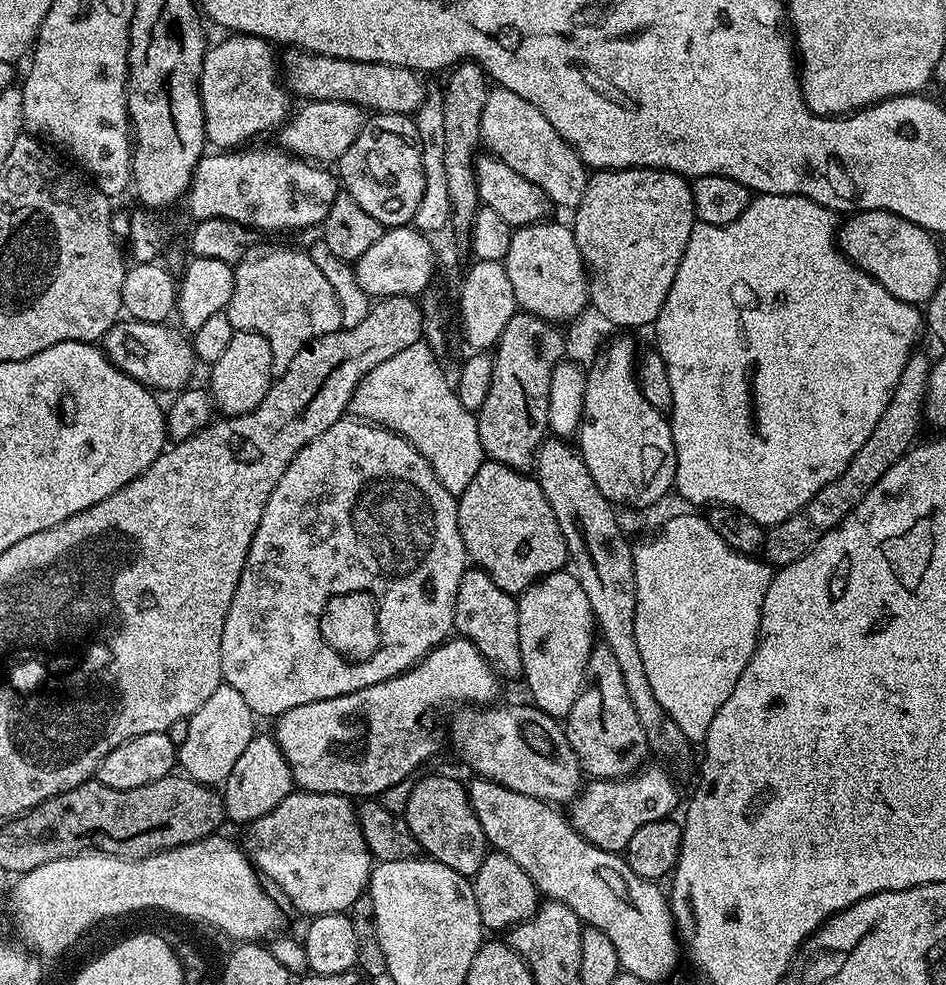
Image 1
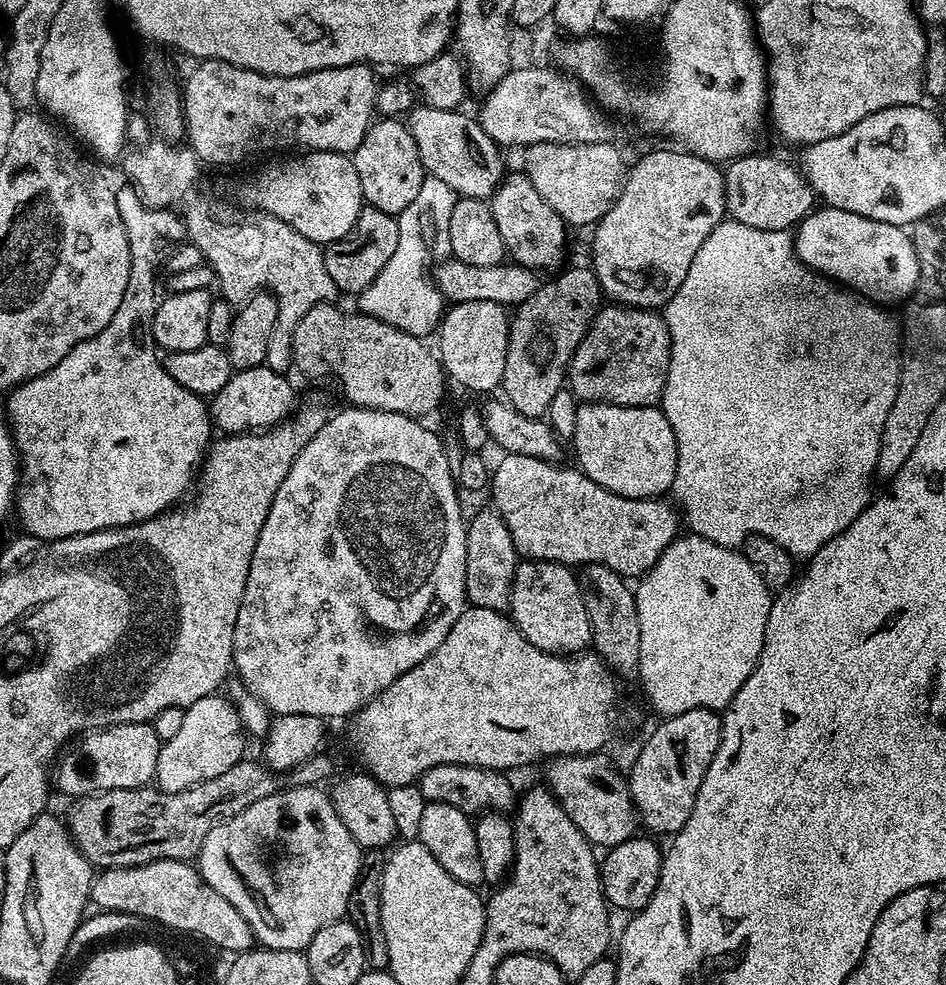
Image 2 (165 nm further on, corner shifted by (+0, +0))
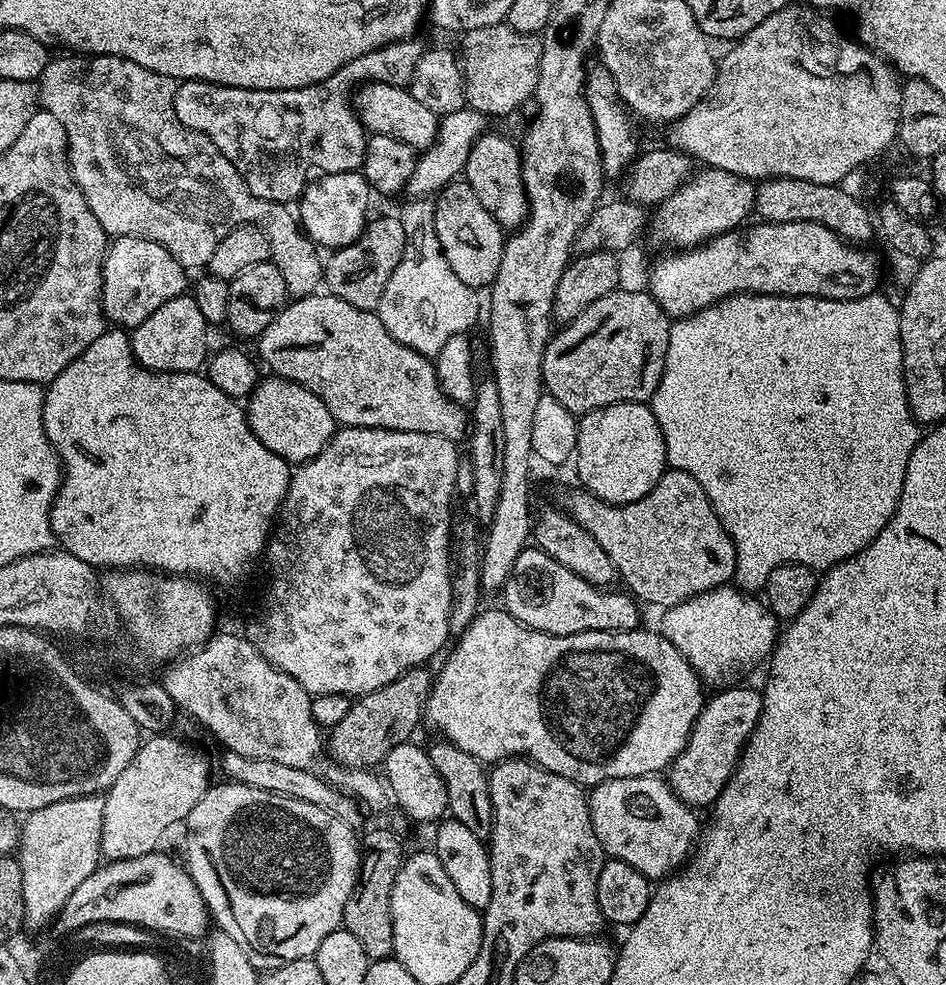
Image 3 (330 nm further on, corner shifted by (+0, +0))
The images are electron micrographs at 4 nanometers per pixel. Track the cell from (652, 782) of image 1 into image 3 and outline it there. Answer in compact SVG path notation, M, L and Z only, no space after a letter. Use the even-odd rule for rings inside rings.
M725 687L725 692L717 696L709 695L705 699L704 709L694 722L686 746L666 769L666 783L672 787L673 794L683 804L697 809L707 809L716 803L718 794L736 769L740 755L744 752L744 744L749 734L756 729L764 708L763 695L757 689L755 692L752 688L730 687Z

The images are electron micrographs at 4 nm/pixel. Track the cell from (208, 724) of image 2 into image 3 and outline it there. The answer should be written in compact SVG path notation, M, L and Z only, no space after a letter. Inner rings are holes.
M172 734L149 735L134 754L130 766L103 793L101 857L111 862L142 858L142 854L157 851L164 831L179 820L187 821L190 810L198 806L198 798L206 794L209 786L206 757L191 752Z

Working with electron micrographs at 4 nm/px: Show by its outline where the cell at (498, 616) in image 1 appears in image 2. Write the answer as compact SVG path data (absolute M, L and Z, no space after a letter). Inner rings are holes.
M485 506L476 517L467 521L466 527L466 586L467 603L474 608L504 612L512 602L512 579L516 573L518 557L510 538L510 530L500 513Z

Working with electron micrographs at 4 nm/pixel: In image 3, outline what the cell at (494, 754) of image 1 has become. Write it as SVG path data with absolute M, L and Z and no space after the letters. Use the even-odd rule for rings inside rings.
M656 774L614 778L595 785L588 796L588 809L592 829L605 853L613 860L634 866L634 870L649 878L664 878L673 870L679 869L687 861L702 831L702 820L695 816L697 813L689 805L683 804L673 794L672 787Z

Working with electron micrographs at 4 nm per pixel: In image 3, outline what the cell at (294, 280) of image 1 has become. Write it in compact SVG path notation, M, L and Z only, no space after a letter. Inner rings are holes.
M60 54L57 60L56 57L49 59L46 70L38 81L38 100L43 111L54 114L54 118L58 118L58 122L62 122L62 130L66 130L68 165L74 174L74 182L78 182L78 186L86 198L86 206L90 206L90 210L94 210L94 218L98 218L98 222L102 222L102 230L107 232L109 237L133 236L134 238L146 238L150 242L158 242L158 246L166 246L166 250L170 250L170 254L174 254L174 258L178 258L178 262L186 270L203 269L207 265L210 254L214 254L214 250L218 250L222 238L226 238L226 234L230 234L230 230L243 224L252 224L255 228L260 228L262 234L266 234L266 238L270 242L271 263L276 264L282 278L286 278L289 297L299 298L313 295L322 284L322 256L319 256L321 253L318 251L317 245L312 243L308 233L300 227L300 221L289 205L270 202L266 198L258 198L254 194L250 194L242 174L220 153L218 146L214 146L214 142L210 142L210 138L206 138L201 132L190 130L186 126L182 126L182 122L178 122L178 114L174 114L176 86L177 81L168 76L154 74L154 70L146 70L146 66L138 66L138 62L130 62L126 58L117 56Z

